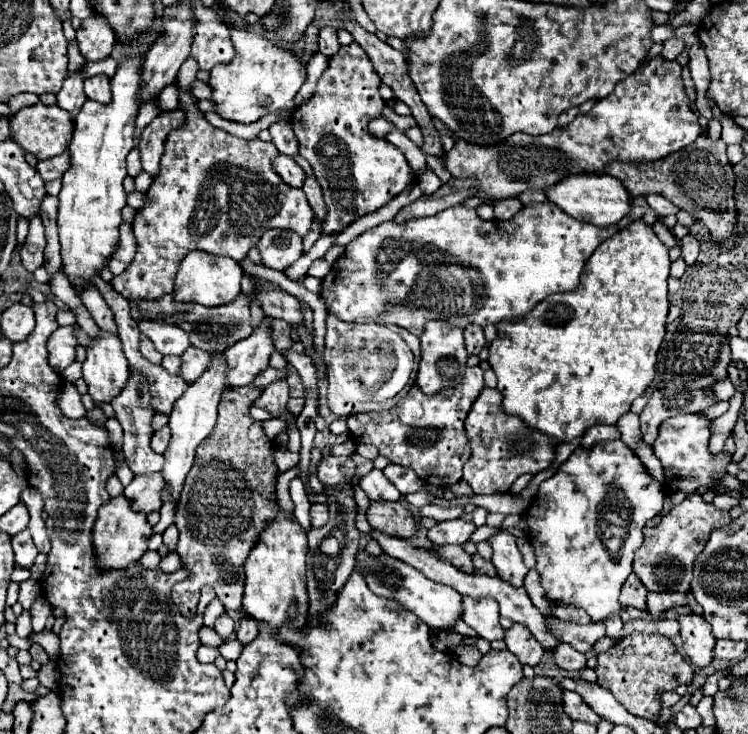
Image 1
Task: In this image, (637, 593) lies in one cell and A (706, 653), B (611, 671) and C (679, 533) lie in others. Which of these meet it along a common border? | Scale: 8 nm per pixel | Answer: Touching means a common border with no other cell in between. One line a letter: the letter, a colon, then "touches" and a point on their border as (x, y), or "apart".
A: apart
B: apart
C: touches (640, 581)

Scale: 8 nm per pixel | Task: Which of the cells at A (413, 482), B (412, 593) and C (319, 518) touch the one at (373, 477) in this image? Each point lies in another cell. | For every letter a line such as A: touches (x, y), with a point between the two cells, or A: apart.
A: touches (391, 483)
B: apart
C: apart

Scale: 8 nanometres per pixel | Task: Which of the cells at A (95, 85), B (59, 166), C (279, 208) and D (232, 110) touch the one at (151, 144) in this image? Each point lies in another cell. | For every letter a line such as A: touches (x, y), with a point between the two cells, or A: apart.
A: apart
B: apart
C: touches (167, 137)
D: apart

